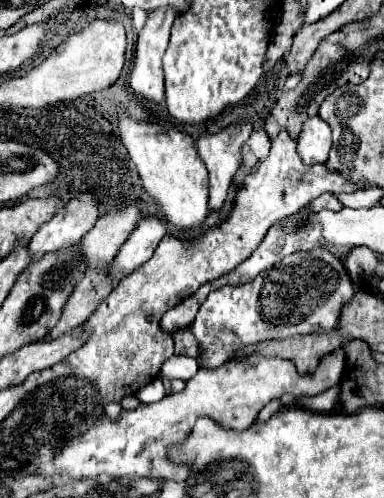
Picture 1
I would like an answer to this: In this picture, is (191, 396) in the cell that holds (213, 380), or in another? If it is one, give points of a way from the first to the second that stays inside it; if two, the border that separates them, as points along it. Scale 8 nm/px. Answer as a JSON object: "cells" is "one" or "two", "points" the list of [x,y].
{"cells":"one","points":[[200,387]]}

